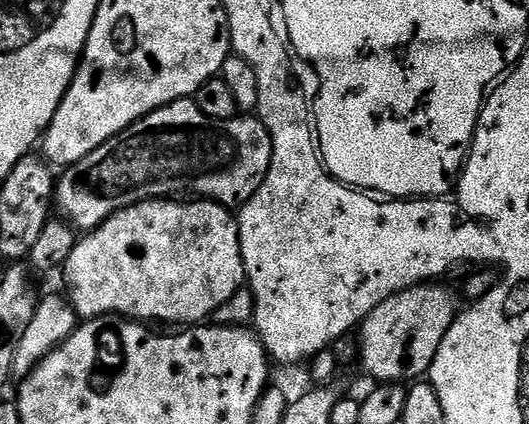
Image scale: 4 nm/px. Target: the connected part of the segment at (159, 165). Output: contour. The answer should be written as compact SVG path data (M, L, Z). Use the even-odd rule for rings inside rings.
M182 98L157 108L125 128L115 138L105 140L101 148L89 152L75 166L66 167L54 183L53 206L62 221L79 232L90 232L106 218L119 210L135 206L138 202L149 202L153 198L170 199L187 189L191 196L203 200L220 202L228 208L238 208L248 202L257 192L260 182L271 166L271 137L262 122L239 122L230 118L222 122L207 118L199 111L191 98Z

